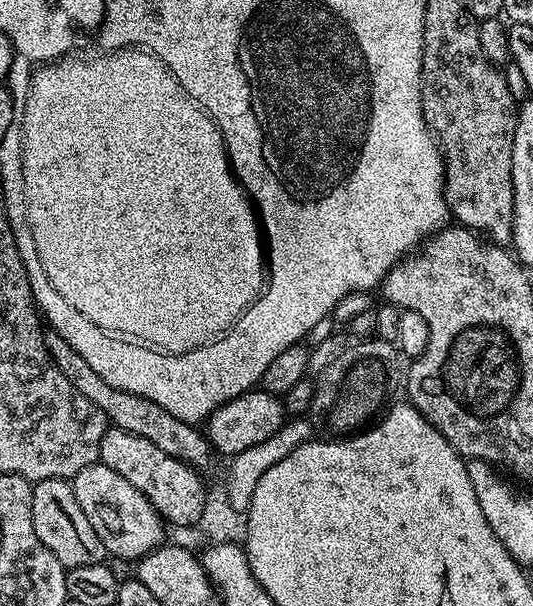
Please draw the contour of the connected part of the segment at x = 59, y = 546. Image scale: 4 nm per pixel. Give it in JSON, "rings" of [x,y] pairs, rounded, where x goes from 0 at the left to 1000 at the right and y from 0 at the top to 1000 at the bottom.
{"rings":[[[75,790],[58,805],[58,851],[62,873],[69,886],[114,926],[122,939],[152,932],[182,932],[203,921],[189,886],[182,886],[182,873],[167,866],[167,853],[144,833],[144,820],[137,814],[131,795],[124,790]]]}

